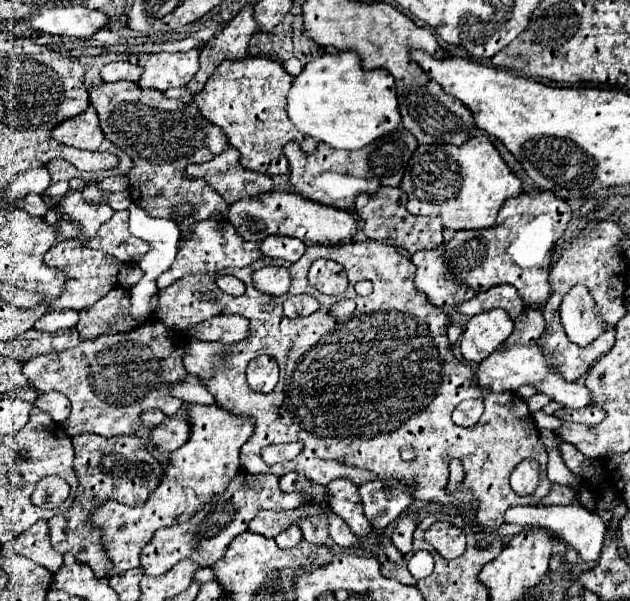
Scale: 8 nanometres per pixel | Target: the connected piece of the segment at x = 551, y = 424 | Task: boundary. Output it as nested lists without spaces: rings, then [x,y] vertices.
[[[534,411],[532,413],[536,425],[540,429],[550,429],[550,431],[558,431],[562,427],[562,419],[558,419],[556,415],[546,415],[544,411]]]

